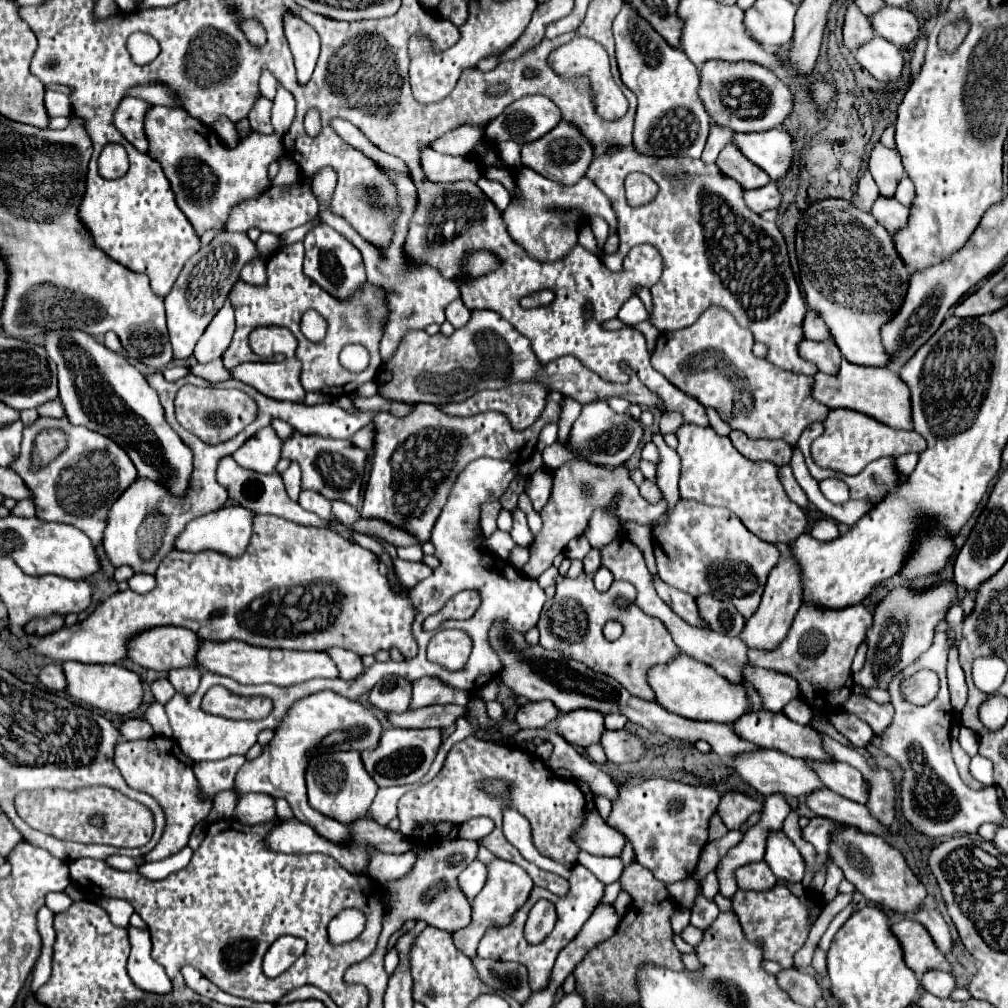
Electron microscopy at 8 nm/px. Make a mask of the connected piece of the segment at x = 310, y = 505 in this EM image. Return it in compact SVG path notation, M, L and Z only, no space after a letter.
M302 490L300 492L300 498L298 498L298 504L304 508L304 510L310 510L314 514L318 514L320 518L330 518L330 500L326 500L324 496L318 496L318 492L310 492L310 490Z

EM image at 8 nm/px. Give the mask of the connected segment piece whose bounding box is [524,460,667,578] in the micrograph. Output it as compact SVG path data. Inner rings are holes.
M570 460L562 464L562 468L552 470L552 496L546 502L546 510L540 512L544 526L534 538L534 544L530 546L530 560L524 566L524 574L528 578L538 578L546 568L550 568L552 560L566 548L566 544L572 538L584 534L594 508L612 508L612 512L622 522L632 520L650 526L656 518L664 514L667 504L664 498L656 504L648 504L638 492L638 486L632 482L630 470L626 470L624 466L608 470L604 466L596 466L584 460ZM614 498L618 498L616 506Z

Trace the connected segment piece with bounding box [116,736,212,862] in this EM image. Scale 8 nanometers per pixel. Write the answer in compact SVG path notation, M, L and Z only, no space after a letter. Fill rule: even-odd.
M152 736L148 740L138 740L138 742L120 742L116 748L116 766L120 768L126 784L134 790L150 794L160 804L166 816L166 828L162 840L154 846L150 854L144 856L146 862L164 860L176 854L178 850L182 850L188 844L194 826L204 822L206 816L210 814L212 800L200 798L200 788L192 764L194 762L190 758L182 756L180 760L178 746L164 736Z

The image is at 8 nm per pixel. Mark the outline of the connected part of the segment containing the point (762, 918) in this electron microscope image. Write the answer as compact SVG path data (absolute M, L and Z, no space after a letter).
M776 884L766 892L738 890L732 896L732 908L740 916L740 924L750 940L764 940L764 958L778 962L782 968L792 968L794 954L804 946L810 932L810 910L786 886Z

